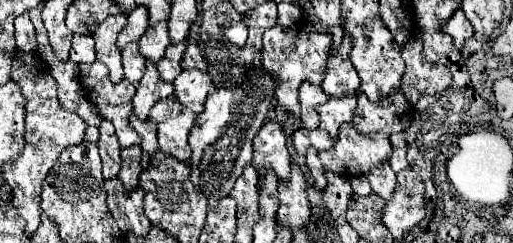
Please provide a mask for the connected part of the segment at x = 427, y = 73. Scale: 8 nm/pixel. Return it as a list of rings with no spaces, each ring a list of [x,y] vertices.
[[[419,37],[411,39],[403,47],[403,61],[407,71],[403,75],[401,89],[411,103],[417,103],[421,95],[437,95],[451,83],[451,73],[445,65],[429,63],[421,57],[423,43]]]

